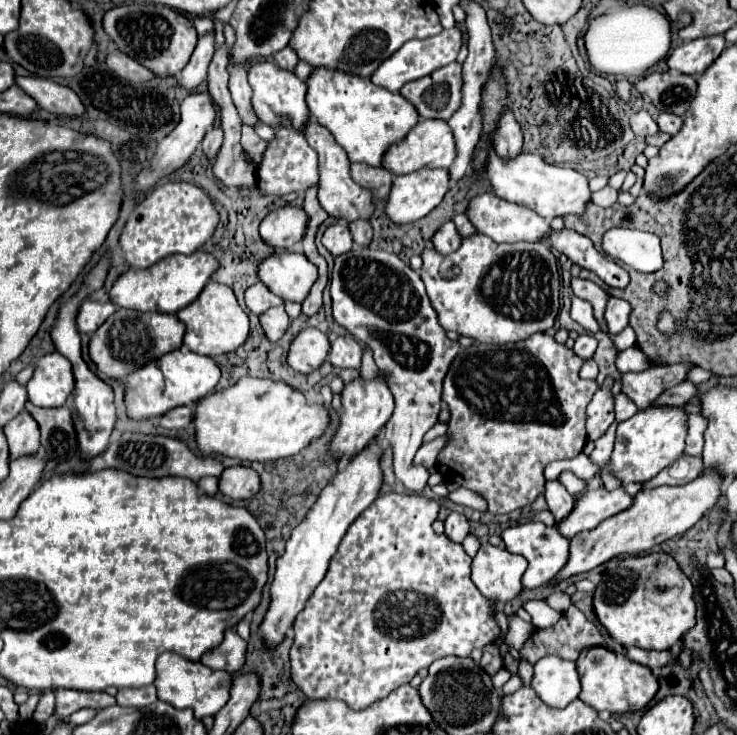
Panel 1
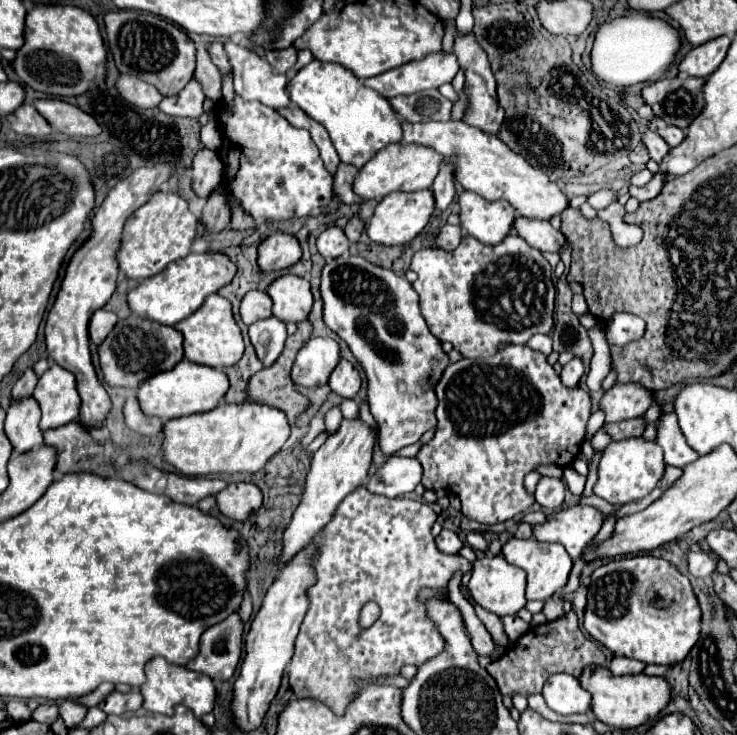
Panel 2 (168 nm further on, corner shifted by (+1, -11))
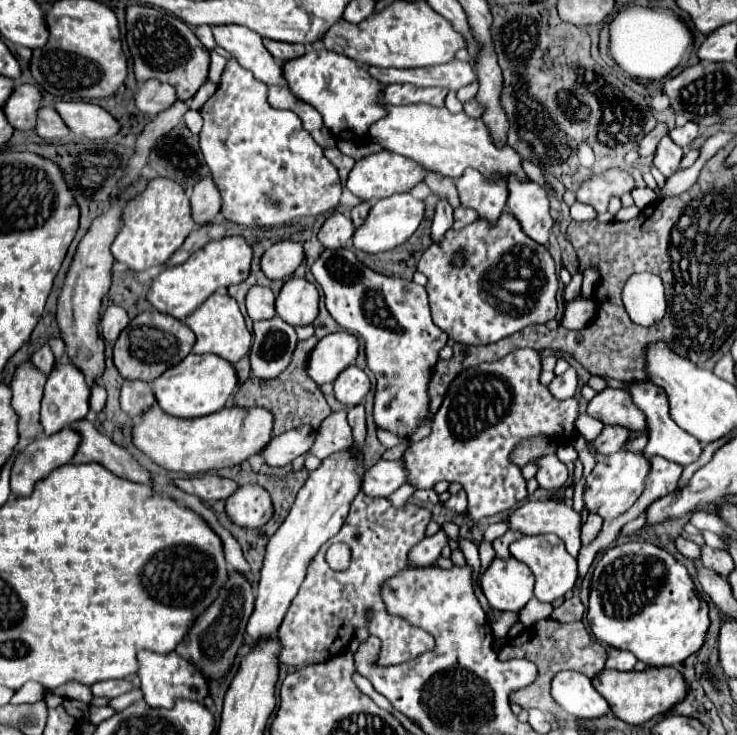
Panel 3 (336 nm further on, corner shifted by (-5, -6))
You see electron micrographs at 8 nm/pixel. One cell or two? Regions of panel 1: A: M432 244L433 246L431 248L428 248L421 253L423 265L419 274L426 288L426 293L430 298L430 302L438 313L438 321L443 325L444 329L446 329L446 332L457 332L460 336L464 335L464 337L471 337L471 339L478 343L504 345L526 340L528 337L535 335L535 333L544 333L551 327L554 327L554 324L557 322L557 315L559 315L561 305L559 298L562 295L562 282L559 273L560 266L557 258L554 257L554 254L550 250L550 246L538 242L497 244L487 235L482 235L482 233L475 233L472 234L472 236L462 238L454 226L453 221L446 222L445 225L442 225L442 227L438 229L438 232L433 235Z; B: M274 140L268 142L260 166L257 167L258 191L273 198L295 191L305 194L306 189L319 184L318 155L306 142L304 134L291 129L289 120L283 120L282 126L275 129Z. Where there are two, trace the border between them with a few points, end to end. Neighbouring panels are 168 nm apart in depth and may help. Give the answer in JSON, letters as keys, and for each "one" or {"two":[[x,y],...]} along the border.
{"A":{"two":[[462,238],[459,246],[446,254],[442,254],[432,248]]},"B":"one"}

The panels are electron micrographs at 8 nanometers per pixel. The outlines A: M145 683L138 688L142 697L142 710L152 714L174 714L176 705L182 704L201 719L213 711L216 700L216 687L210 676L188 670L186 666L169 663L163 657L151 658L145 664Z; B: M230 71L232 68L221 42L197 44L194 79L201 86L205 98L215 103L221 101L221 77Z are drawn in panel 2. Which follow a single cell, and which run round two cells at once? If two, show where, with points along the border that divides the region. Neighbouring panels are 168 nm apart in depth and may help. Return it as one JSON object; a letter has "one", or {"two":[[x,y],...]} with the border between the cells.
{"A":"one","B":{"two":[[210,44],[207,48],[208,56],[222,74]]}}

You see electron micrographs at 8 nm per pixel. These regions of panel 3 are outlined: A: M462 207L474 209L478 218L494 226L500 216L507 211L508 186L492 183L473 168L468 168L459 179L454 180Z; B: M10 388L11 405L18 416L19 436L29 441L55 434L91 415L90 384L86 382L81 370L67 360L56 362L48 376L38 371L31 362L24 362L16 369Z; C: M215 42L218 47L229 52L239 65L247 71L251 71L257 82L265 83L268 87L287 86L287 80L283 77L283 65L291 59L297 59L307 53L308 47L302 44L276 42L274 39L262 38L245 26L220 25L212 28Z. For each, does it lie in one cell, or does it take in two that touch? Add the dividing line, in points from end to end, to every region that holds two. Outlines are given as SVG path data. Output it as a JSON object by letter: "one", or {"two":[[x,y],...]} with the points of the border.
{"A":"one","B":{"two":[[47,376],[43,385],[39,407],[39,422],[44,435]]},"C":{"two":[[263,38],[263,46],[283,64]]}}

